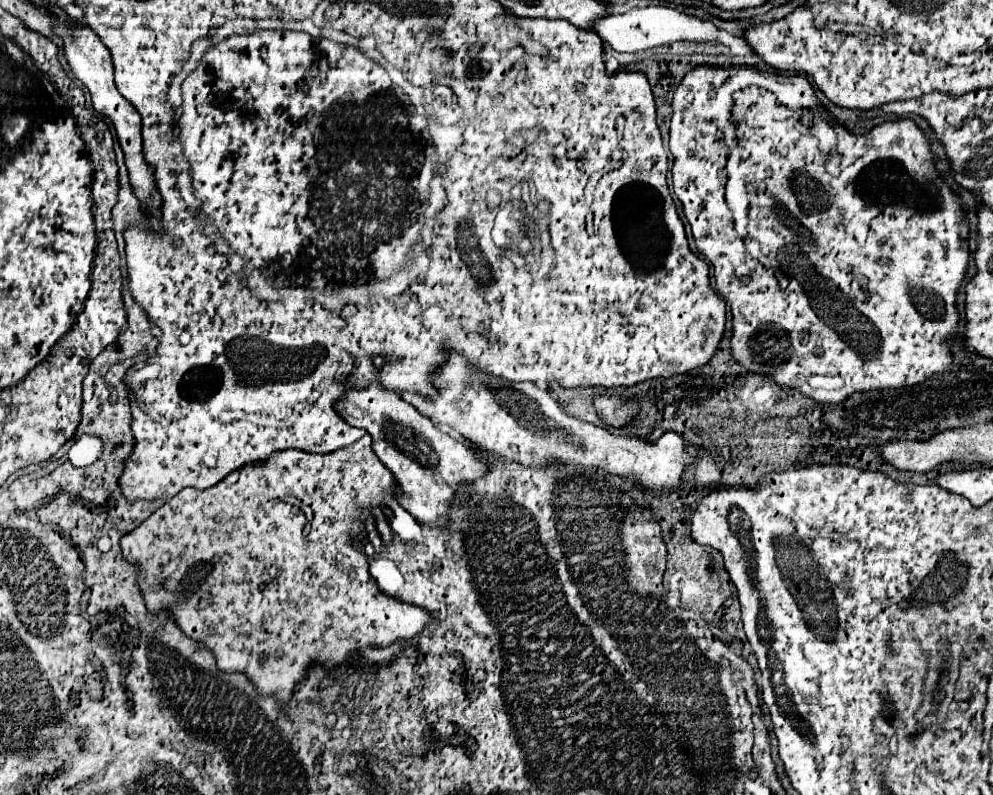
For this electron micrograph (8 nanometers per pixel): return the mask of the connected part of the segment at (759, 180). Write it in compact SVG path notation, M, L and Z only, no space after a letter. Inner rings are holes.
M709 65L696 66L687 75L687 79L681 81L681 85L679 85L679 89L673 97L673 119L671 119L670 124L669 148L675 161L673 161L671 173L673 173L673 189L675 189L675 195L683 203L683 213L685 213L689 225L691 225L695 245L697 245L699 253L705 255L705 259L713 265L717 293L721 293L721 297L729 303L731 313L733 313L733 337L731 337L731 355L733 355L733 359L739 365L743 365L747 371L769 375L775 383L799 389L801 393L809 395L811 399L819 403L839 404L855 391L911 387L911 385L917 385L917 383L925 381L929 375L943 373L951 367L953 359L949 355L949 343L955 339L955 333L957 333L955 295L957 295L957 287L961 285L961 281L965 277L967 261L969 261L969 249L959 249L959 237L967 239L969 229L967 229L965 213L961 211L961 203L953 195L953 191L947 185L925 185L925 183L937 183L937 175L933 171L933 157L931 157L931 151L929 151L929 141L927 141L925 133L911 119L899 119L899 121L887 121L885 123L885 143L879 141L879 153L877 153L875 143L871 143L873 145L873 149L871 149L873 155L869 155L869 149L867 149L865 155L859 153L863 149L863 143L853 145L853 147L851 147L851 143L843 143L843 147L839 147L841 149L839 151L841 153L841 163L840 159L829 159L825 171L823 155L833 156L833 152L836 152L836 126L832 124L831 120L822 119L818 114L813 117L813 113L809 109L819 109L819 103L812 85L804 75L797 74L794 77L776 72L762 73L756 67L735 66L734 68L724 69ZM779 269L785 271L785 275L789 277L789 287L785 291L779 289L779 281L775 277L775 271L779 271Z

